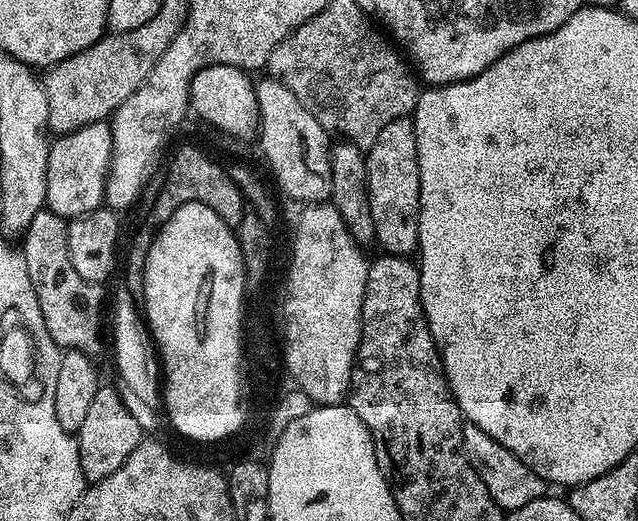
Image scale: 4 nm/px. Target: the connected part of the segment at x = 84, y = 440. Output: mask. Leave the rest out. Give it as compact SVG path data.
M106 383L99 384L96 399L92 399L92 407L88 407L88 415L84 415L84 423L76 431L82 470L87 482L97 483L120 471L120 467L128 463L128 457L144 440L143 429L131 411L128 411L122 396L118 389L116 391Z

